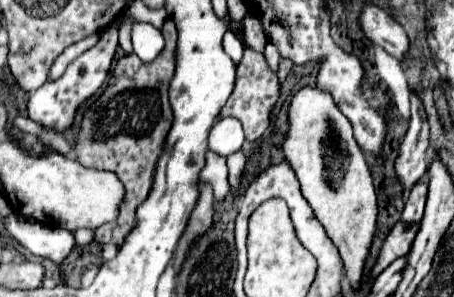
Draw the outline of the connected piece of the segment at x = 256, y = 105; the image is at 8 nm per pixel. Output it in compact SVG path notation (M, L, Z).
M244 48L244 58L238 64L238 78L236 78L234 92L228 98L226 106L222 108L220 118L224 118L224 116L238 118L242 122L242 126L244 126L246 140L256 142L266 132L268 124L271 123L270 114L274 107L274 102L278 100L278 96L280 96L280 81L276 76L276 72L270 72L264 54L254 52L250 48Z

